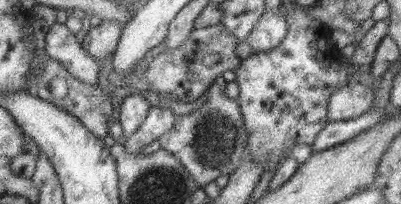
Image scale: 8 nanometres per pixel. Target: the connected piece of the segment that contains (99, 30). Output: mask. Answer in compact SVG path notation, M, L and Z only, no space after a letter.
M101 21L100 25L91 27L81 47L86 54L93 57L97 63L111 55L116 49L120 38L120 25L114 21Z

